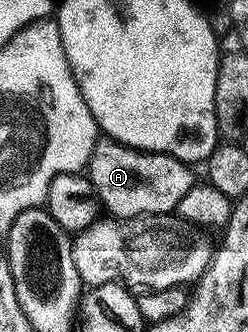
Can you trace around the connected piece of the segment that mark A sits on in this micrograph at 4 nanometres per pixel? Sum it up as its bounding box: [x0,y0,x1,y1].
[88,137,196,219]

